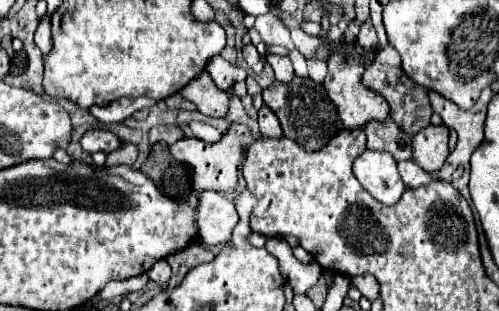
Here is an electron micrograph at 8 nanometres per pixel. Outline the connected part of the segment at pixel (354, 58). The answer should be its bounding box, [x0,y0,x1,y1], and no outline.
[323,31,389,129]

